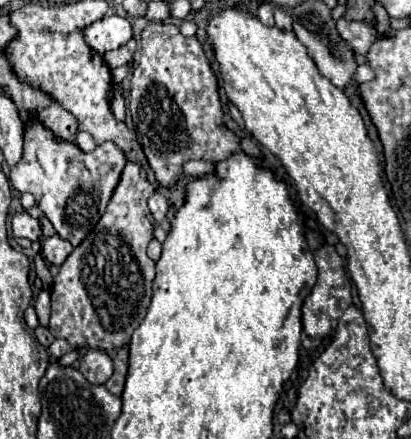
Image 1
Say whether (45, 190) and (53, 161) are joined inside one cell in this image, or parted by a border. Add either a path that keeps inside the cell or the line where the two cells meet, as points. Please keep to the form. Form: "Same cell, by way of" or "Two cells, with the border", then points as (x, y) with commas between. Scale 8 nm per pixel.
Same cell, by way of (54, 177)

